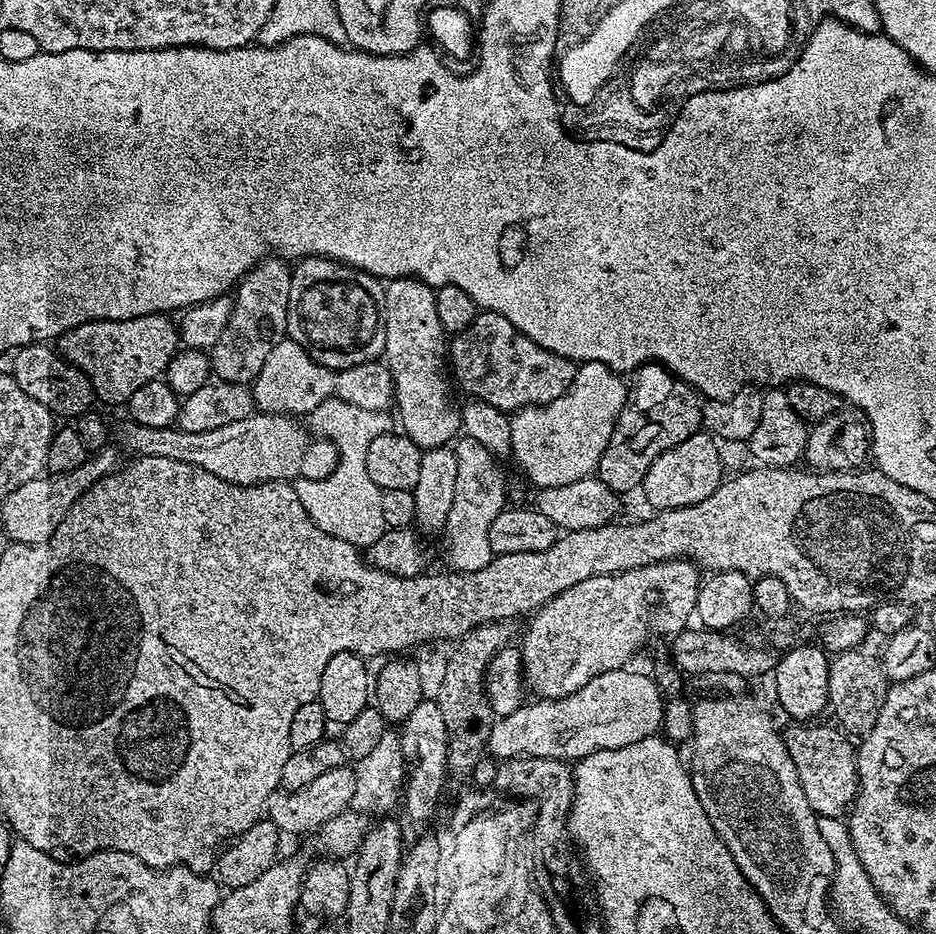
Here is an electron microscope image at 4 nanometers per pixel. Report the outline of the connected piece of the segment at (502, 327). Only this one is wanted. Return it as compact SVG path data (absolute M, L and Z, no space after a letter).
M477 311L474 322L466 330L451 337L446 352L455 383L474 400L490 402L499 412L515 414L521 408L549 404L558 398L576 376L577 365L564 356L554 354L538 342L526 338L502 314Z

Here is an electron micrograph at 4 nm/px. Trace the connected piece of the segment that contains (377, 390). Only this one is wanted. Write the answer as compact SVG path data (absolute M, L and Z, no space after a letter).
M285 338L270 350L262 370L257 374L251 389L256 412L278 412L281 414L311 414L322 402L331 399L350 401L354 406L366 410L387 411L394 402L393 380L386 364L368 361L358 366L333 369L322 366L306 354L298 342Z

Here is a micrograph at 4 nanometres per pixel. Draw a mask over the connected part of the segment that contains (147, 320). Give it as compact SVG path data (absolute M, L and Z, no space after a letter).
M155 312L125 320L91 320L66 330L54 347L82 374L88 376L95 399L104 404L127 405L130 394L146 382L159 380L172 355L178 350L180 333L168 314Z

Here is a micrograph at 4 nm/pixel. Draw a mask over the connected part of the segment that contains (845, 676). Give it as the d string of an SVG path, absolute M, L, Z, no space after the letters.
M863 647L851 648L835 653L828 661L828 708L836 715L835 723L845 733L863 734L869 732L882 714L882 702L890 687L888 673L884 670L883 659Z

